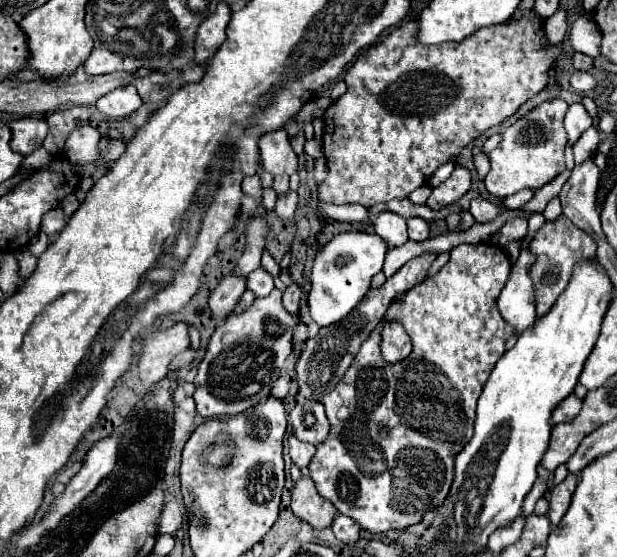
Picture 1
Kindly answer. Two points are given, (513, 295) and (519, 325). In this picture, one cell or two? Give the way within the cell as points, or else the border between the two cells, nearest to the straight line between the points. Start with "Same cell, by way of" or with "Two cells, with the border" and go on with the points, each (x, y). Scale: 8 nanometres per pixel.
Same cell, by way of (521, 310)

